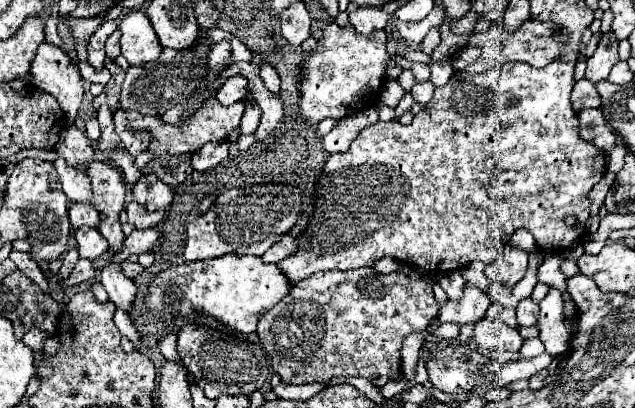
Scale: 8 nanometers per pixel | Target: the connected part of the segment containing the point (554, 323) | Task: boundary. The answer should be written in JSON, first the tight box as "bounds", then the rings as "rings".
{"bounds":[538,286,570,356],"rings":[[[550,286],[546,298],[540,302],[538,330],[546,352],[550,352],[552,356],[562,356],[564,352],[568,352],[570,334],[562,320],[562,294],[554,286]]]}

